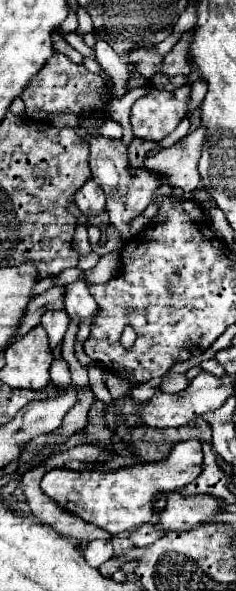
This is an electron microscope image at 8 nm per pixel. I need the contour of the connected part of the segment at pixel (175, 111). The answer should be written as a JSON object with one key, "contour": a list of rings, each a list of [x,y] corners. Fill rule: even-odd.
{"contour":[[[190,86],[178,90],[152,90],[148,96],[134,102],[132,128],[140,140],[160,142],[166,138],[186,116]]]}

